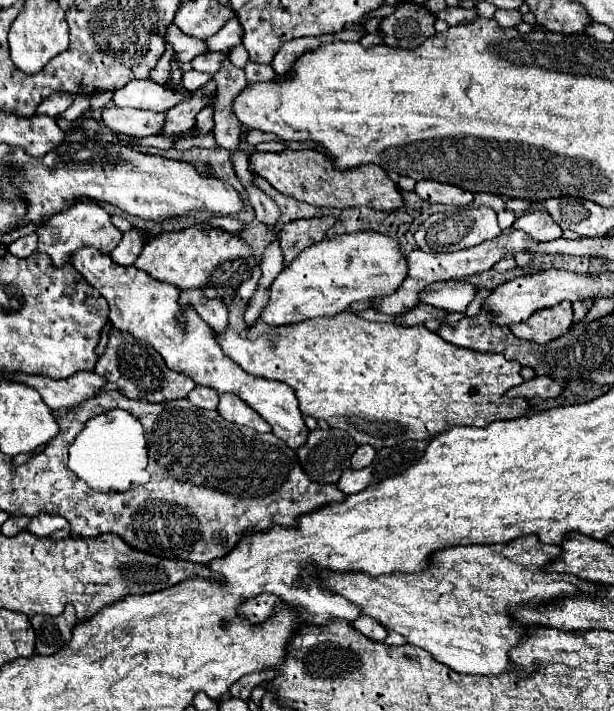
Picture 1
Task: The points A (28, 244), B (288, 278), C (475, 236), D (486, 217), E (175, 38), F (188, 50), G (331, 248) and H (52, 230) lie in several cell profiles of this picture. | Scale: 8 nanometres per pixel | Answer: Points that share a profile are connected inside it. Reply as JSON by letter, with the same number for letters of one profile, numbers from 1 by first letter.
{"A":1,"B":2,"C":3,"D":3,"E":4,"F":4,"G":2,"H":5}

